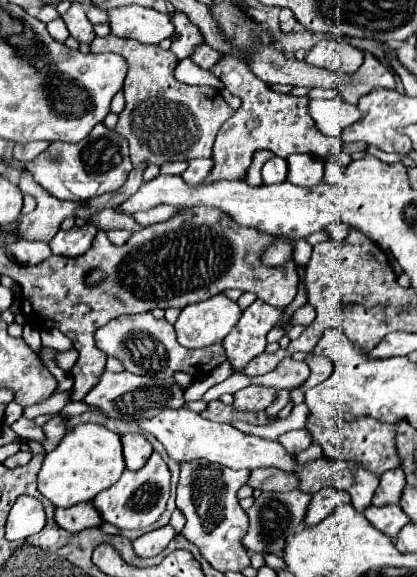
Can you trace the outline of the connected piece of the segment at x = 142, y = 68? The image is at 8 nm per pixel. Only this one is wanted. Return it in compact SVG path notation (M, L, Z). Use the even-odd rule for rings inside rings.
M107 34L103 38L95 38L91 42L91 52L117 52L127 64L129 72L125 78L125 110L119 114L119 122L115 130L123 134L129 142L129 156L133 162L133 170L129 172L127 182L121 190L105 196L95 196L87 200L89 210L77 212L75 216L87 218L101 208L117 208L125 198L135 194L143 182L145 164L173 162L173 160L191 160L191 158L211 158L213 142L227 118L233 116L233 108L223 100L223 96L215 90L213 96L203 94L201 86L191 86L173 78L173 60L177 56L171 50L161 50L155 44L141 44L129 38L115 38L115 34Z

